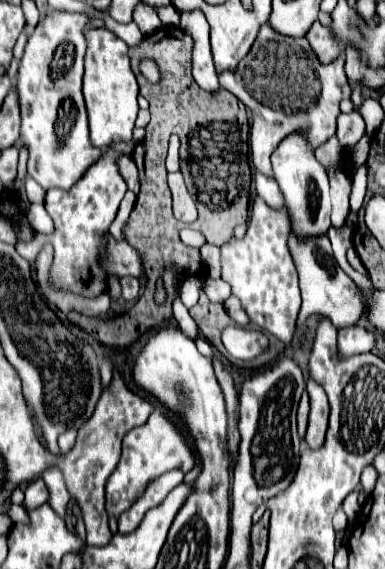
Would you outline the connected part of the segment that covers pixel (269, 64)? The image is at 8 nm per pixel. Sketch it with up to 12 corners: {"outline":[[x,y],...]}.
{"outline":[[262,26],[222,88],[250,110],[250,150],[290,130],[318,148],[350,96],[342,56]]}

